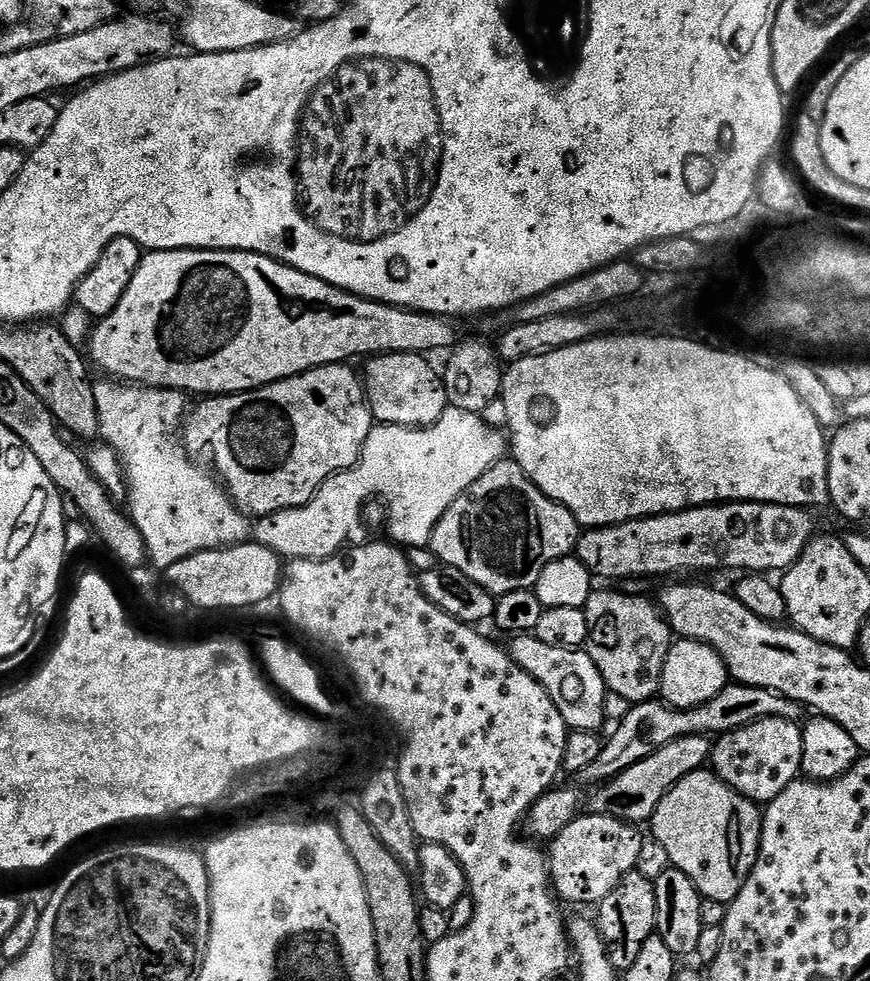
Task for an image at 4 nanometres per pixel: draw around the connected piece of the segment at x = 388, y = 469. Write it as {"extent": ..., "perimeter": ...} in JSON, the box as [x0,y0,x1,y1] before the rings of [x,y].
{"extent":[251,406,506,561],"perimeter":[[[449,406],[428,428],[403,428],[397,424],[376,424],[362,446],[360,461],[354,467],[338,472],[323,484],[301,508],[278,510],[269,516],[259,517],[253,523],[251,539],[255,543],[274,550],[285,561],[329,560],[345,546],[365,539],[364,528],[360,525],[360,515],[364,503],[371,496],[381,496],[388,503],[388,532],[397,545],[408,548],[427,549],[440,519],[458,502],[458,498],[486,470],[490,470],[506,456],[506,436],[499,427],[489,424],[481,415]]]}

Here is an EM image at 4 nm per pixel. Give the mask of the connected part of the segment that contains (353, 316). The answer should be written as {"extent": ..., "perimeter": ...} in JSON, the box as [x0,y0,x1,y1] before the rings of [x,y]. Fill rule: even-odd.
{"extent":[91,250,457,398],"perimeter":[[[223,250],[145,251],[134,278],[130,278],[130,286],[126,286],[126,294],[122,294],[122,302],[97,324],[100,325],[92,332],[91,363],[104,371],[101,373],[137,386],[175,388],[185,394],[201,392],[199,395],[204,398],[249,392],[311,368],[352,362],[355,356],[371,358],[385,352],[429,354],[439,348],[451,349],[457,343],[447,316],[392,308],[343,292],[268,256]]]}

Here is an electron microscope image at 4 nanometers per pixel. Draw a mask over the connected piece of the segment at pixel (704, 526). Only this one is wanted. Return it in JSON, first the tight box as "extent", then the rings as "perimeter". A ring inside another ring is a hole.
{"extent":[574,502,817,580],"perimeter":[[[729,502],[727,504],[707,504],[701,508],[683,508],[681,512],[664,512],[660,516],[647,516],[641,520],[631,520],[621,524],[611,524],[605,528],[587,529],[577,539],[574,555],[592,572],[593,577],[604,580],[632,580],[635,576],[672,576],[675,572],[712,572],[715,568],[737,568],[740,574],[775,574],[783,573],[806,550],[817,531],[816,524],[812,521],[813,513],[803,508],[789,508],[786,504],[750,504],[747,502]]]}

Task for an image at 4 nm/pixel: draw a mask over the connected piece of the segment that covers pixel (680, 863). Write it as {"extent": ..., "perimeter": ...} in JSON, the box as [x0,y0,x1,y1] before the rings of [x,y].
{"extent":[650,770,762,905],"perimeter":[[[701,770],[686,774],[682,782],[678,782],[658,802],[656,813],[650,821],[652,836],[660,843],[662,851],[668,855],[667,863],[678,869],[699,890],[701,897],[724,905],[732,903],[734,898],[746,886],[746,878],[756,864],[760,849],[760,822],[762,812],[753,800],[740,796],[731,786],[724,784],[711,770]]]}

